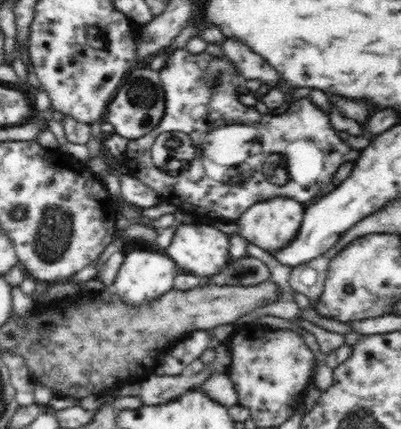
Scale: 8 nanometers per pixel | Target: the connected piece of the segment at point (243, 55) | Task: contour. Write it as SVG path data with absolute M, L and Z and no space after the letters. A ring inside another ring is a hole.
M226 40L222 46L226 58L234 64L237 74L242 76L243 81L258 80L261 84L268 84L270 90L279 89L278 72L274 68L270 68L270 64L266 64L262 60L262 56L254 54L250 48L246 48L244 44L238 44L234 40Z

